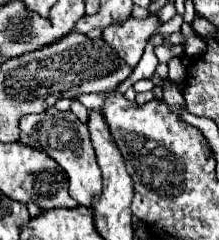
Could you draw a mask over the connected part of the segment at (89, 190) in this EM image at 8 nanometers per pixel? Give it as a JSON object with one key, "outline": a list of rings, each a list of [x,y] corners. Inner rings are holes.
{"outline":[[[51,107],[49,111],[43,113],[33,113],[33,115],[25,115],[19,123],[21,135],[19,141],[23,145],[35,147],[43,153],[47,153],[51,159],[55,159],[69,177],[69,195],[79,201],[81,205],[89,207],[93,195],[97,195],[97,191],[101,189],[101,169],[97,165],[95,159],[95,151],[89,139],[89,129],[85,123],[81,123],[71,111],[61,113],[55,107]]]}

